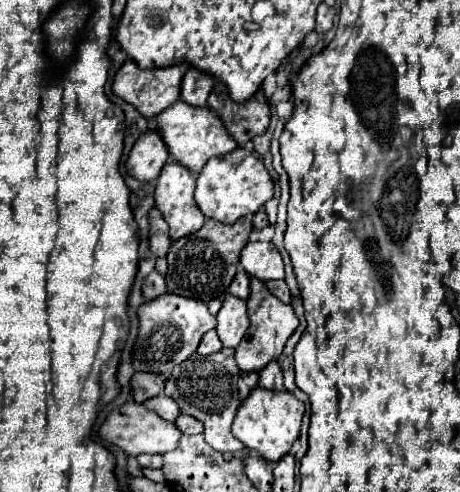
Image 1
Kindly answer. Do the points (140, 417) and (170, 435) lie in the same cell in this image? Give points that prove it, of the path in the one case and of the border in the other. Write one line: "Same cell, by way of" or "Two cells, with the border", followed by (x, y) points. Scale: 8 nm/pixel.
Same cell, by way of (150, 432)

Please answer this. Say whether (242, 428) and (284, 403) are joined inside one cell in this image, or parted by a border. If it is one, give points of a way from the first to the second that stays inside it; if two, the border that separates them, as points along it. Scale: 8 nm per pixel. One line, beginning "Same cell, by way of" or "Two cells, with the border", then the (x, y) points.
Same cell, by way of (253, 430)

